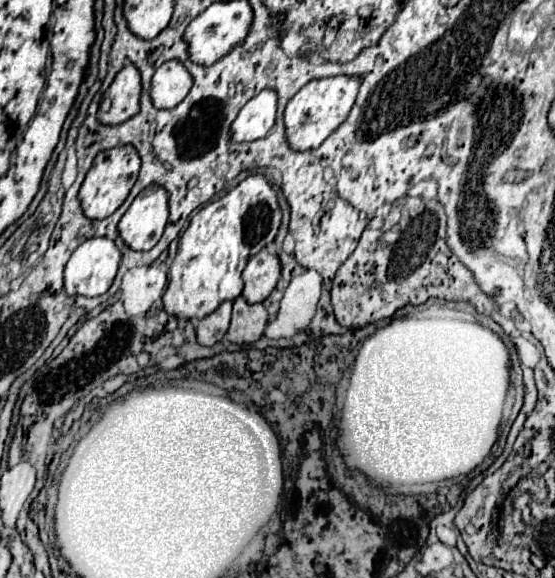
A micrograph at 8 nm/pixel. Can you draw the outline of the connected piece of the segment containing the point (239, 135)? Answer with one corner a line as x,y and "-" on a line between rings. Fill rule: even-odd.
263,89
239,111
237,119
229,129
231,141
243,143
243,141
255,141
265,137
275,123
275,111
277,111
275,91

